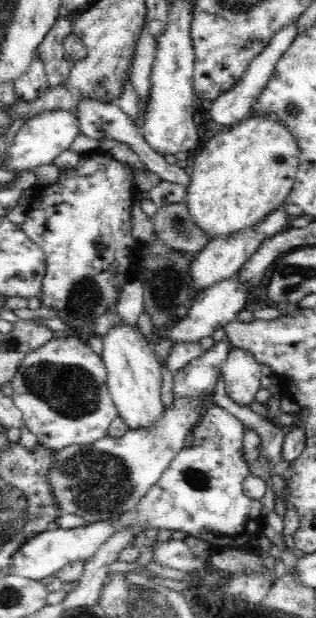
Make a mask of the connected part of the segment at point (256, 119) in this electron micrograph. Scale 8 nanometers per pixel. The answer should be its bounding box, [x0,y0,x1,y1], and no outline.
[185,115,299,240]

